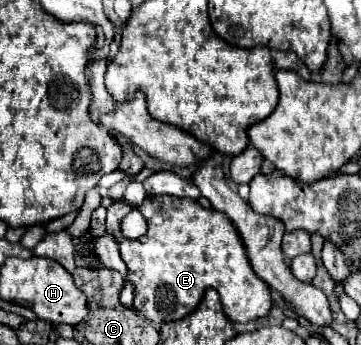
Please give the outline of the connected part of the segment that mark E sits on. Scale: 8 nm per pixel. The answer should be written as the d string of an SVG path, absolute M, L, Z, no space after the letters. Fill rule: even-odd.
M146 196L138 210L148 222L148 234L138 240L128 240L120 232L120 220L130 208L126 202L116 200L108 208L106 232L118 242L120 256L128 266L128 280L134 284L132 308L136 312L154 324L182 320L200 304L204 292L214 288L232 322L250 322L268 316L272 308L270 288L250 270L238 232L234 232L234 224L230 224L222 212L202 208L192 198Z

